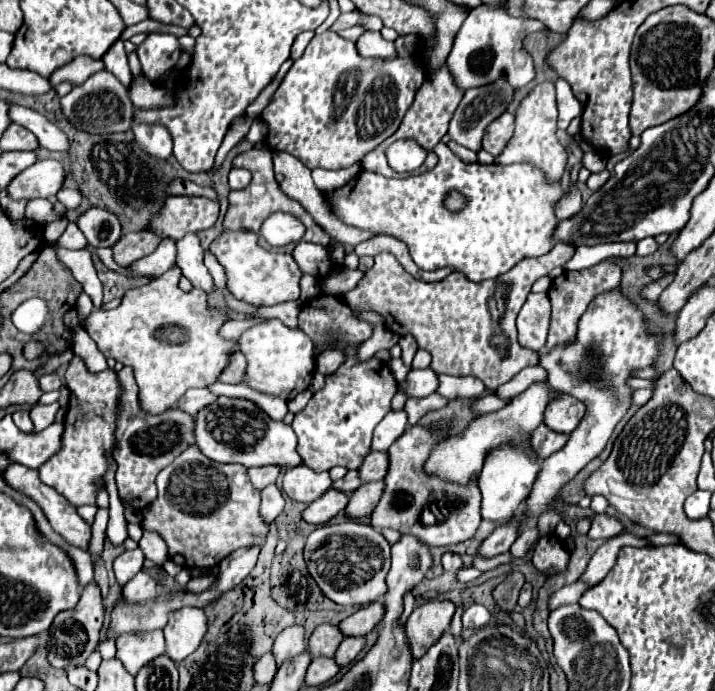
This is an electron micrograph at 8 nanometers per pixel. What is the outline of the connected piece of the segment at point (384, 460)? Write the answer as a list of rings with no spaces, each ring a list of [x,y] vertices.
[[[369,452],[363,466],[359,468],[359,472],[363,476],[363,482],[371,482],[371,480],[385,478],[387,468],[389,468],[389,454],[387,452]]]

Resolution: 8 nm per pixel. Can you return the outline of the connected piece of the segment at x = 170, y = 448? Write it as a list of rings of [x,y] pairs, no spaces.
[[[125,366],[119,372],[121,378],[121,412],[117,420],[117,446],[113,450],[113,458],[117,462],[117,490],[119,496],[131,500],[135,508],[145,508],[157,496],[155,478],[157,474],[171,464],[183,450],[195,444],[195,416],[175,408],[163,414],[147,414],[141,410],[139,402],[139,386],[133,376],[133,368]]]

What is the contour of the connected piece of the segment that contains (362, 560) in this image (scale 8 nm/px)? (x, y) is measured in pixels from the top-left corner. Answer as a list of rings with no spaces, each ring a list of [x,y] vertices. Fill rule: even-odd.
[[[345,520],[327,522],[309,534],[305,560],[313,580],[323,594],[341,606],[363,606],[381,600],[387,594],[385,576],[391,566],[389,542],[369,524]]]

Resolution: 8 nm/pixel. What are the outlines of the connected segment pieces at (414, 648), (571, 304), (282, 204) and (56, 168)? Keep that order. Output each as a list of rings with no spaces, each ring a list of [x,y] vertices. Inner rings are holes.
[[[429,600],[415,608],[405,624],[407,644],[413,658],[423,656],[449,628],[455,614],[455,604],[449,600]]]
[[[599,262],[587,270],[579,270],[579,272],[563,272],[561,276],[557,276],[549,288],[549,300],[553,306],[553,314],[551,314],[551,326],[549,326],[549,338],[545,344],[545,350],[551,350],[551,346],[557,344],[565,344],[575,340],[575,332],[577,332],[577,322],[583,316],[583,312],[587,310],[587,304],[599,294],[599,292],[607,292],[613,290],[621,284],[621,268],[617,264],[611,262]]]
[[[251,148],[251,150],[247,150],[247,152],[235,156],[235,158],[233,158],[233,166],[243,166],[243,168],[251,170],[253,180],[251,180],[251,184],[249,184],[247,188],[235,190],[235,192],[229,194],[229,210],[227,210],[227,216],[225,216],[225,220],[223,220],[225,230],[247,228],[247,230],[259,234],[261,224],[265,222],[265,218],[271,216],[273,212],[283,210],[283,212],[289,212],[289,214],[299,216],[301,222],[307,226],[307,232],[305,232],[303,240],[325,240],[325,242],[329,244],[331,238],[327,236],[327,232],[323,232],[323,228],[321,228],[319,224],[315,224],[315,220],[307,214],[307,210],[303,210],[297,200],[293,200],[293,198],[289,198],[287,194],[283,194],[281,186],[279,186],[277,180],[275,180],[275,174],[273,174],[273,152],[271,152],[271,150],[267,150],[267,148]]]
[[[39,160],[7,188],[13,198],[51,198],[61,190],[65,176],[67,170],[61,160]]]

